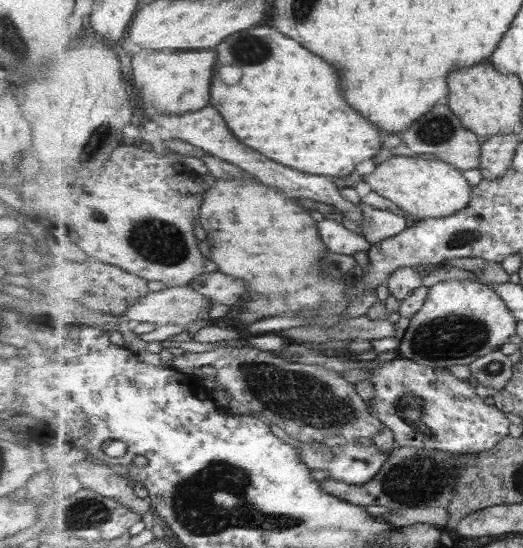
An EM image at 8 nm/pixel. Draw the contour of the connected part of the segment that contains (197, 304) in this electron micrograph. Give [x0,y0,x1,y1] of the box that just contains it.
[124,286,213,328]

